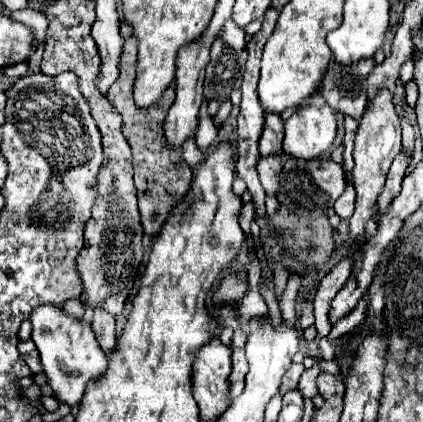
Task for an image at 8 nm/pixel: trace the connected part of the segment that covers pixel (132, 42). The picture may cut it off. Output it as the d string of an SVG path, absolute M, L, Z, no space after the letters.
M130 36L124 44L124 52L122 52L122 60L120 60L120 78L110 86L108 92L108 100L112 102L112 106L122 114L124 118L124 126L122 132L128 138L132 152L134 152L134 184L138 188L138 208L142 214L142 226L146 234L158 234L162 224L166 222L168 214L172 212L172 208L176 206L176 202L186 196L190 182L192 182L192 170L188 168L188 164L182 158L180 150L172 150L166 144L164 138L164 118L174 102L174 90L176 90L176 82L172 82L166 92L162 94L162 98L158 100L158 104L150 106L150 108L138 108L134 98L132 98L132 86L136 80L136 50L138 42L134 36Z

